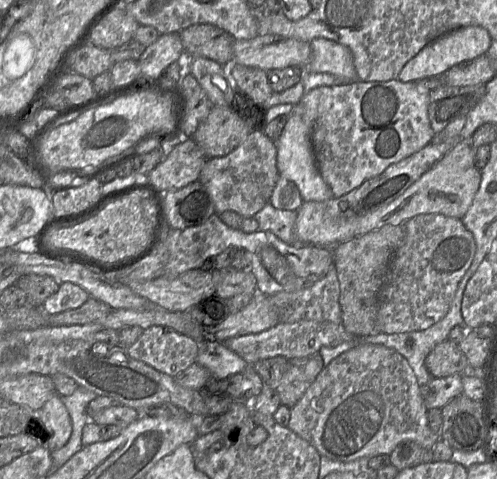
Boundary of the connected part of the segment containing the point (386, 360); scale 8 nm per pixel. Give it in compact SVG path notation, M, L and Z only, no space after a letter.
M358 343L354 348L341 354L332 360L329 365L324 367L314 383L304 393L300 401L292 407L288 427L314 446L321 456L323 455L336 461L349 462L379 454L389 455L398 444L406 441L412 441L424 448L433 449L440 438L439 435L434 433L428 425L427 411L428 410L421 397L417 378L405 357L396 350L383 345Z

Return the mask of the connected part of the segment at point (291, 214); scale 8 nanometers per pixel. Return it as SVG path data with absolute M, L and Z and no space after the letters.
M267 203L254 217L260 224L260 230L272 232L289 244L299 242L295 235L297 211L278 209Z

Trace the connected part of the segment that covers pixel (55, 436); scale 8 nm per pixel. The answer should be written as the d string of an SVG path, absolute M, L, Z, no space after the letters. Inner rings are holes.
M53 394L38 412L43 430L47 437L43 436L42 446L51 452L59 450L68 441L71 432L71 418L64 404L63 398Z

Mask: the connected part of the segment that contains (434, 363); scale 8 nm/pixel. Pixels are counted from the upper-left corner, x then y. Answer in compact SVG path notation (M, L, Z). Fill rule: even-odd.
M447 339L437 344L427 355L425 366L432 377L445 378L468 371L468 361L458 344Z

